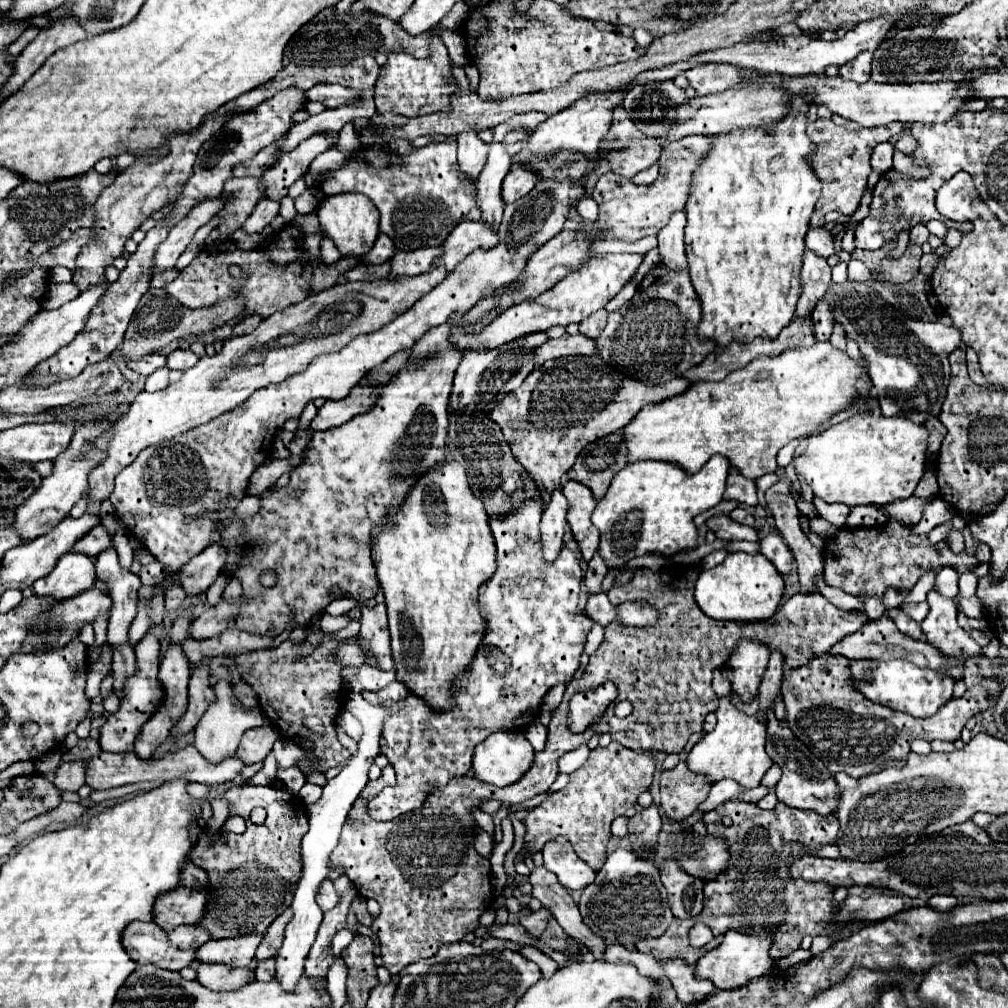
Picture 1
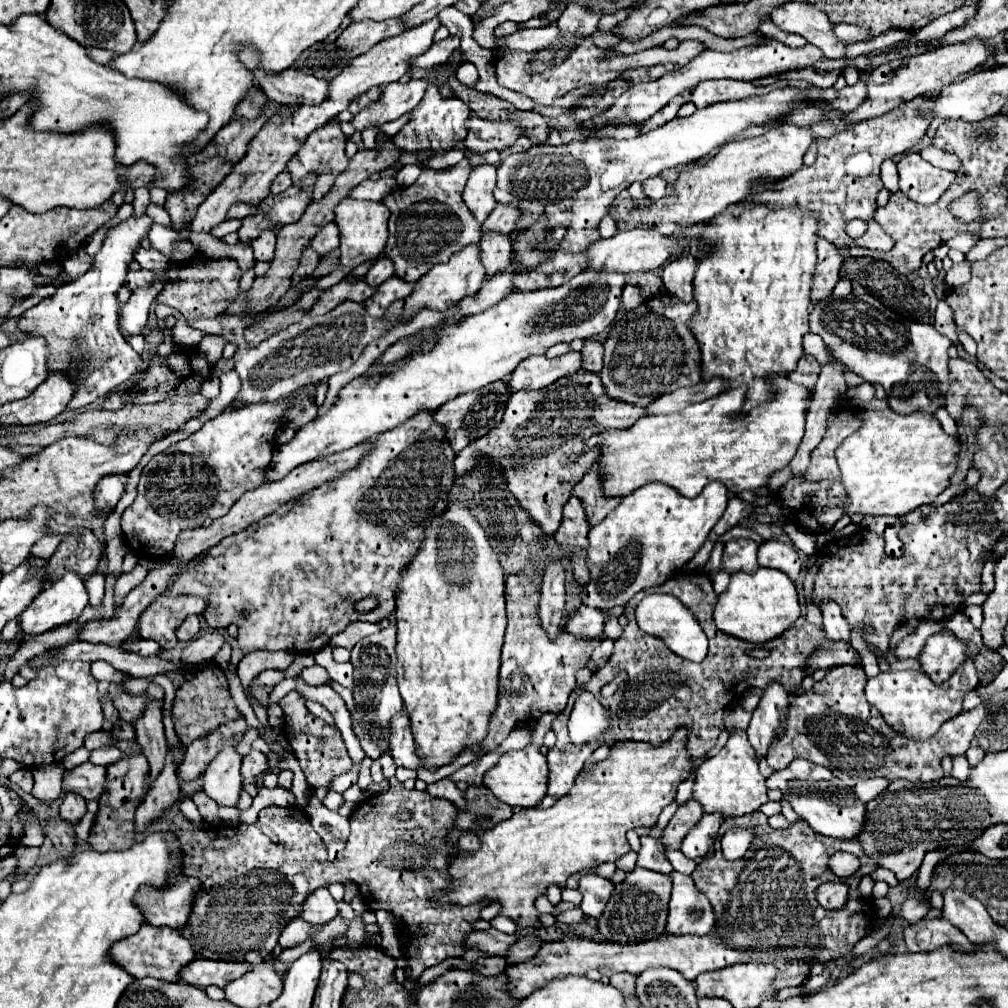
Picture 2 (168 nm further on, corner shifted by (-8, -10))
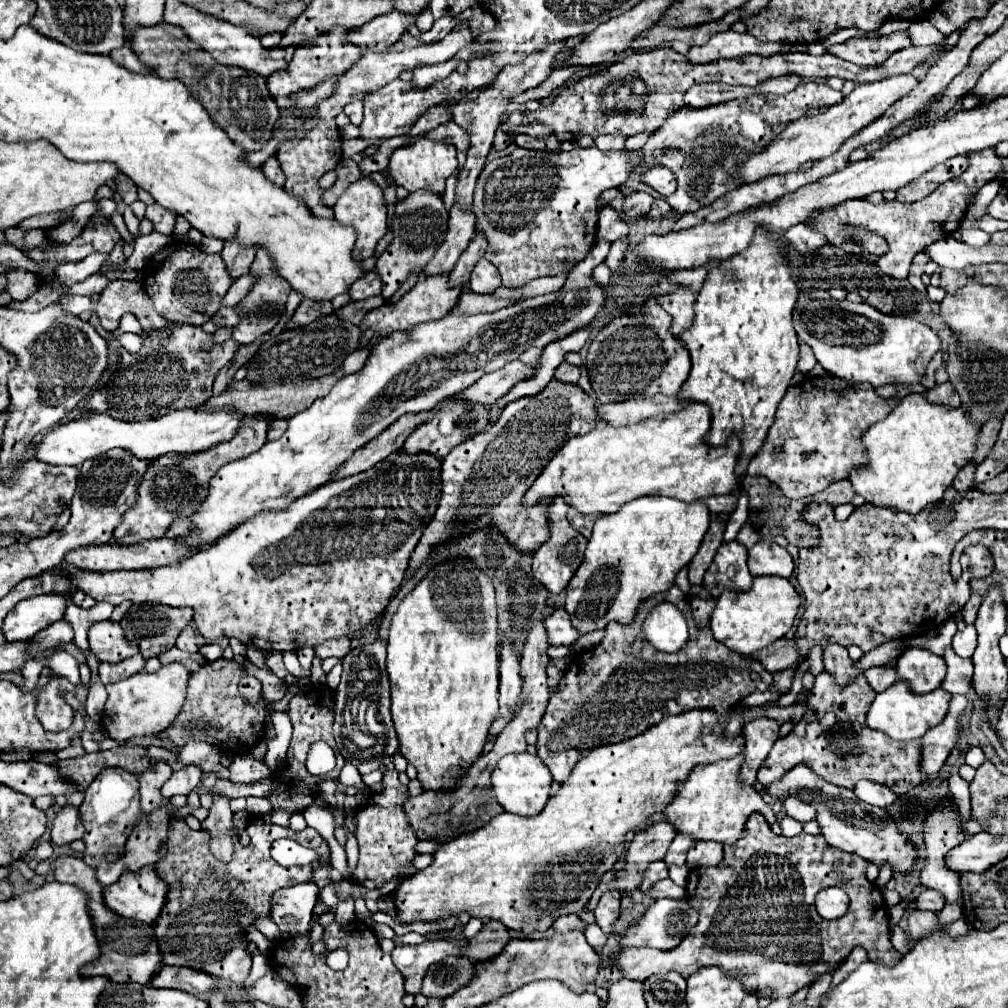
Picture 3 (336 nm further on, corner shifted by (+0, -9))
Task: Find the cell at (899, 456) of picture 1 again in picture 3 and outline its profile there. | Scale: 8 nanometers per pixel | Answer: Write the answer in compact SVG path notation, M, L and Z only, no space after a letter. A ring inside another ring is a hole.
M911 393L883 421L873 423L863 433L861 443L865 445L865 463L849 471L849 481L855 493L865 497L865 501L871 505L917 515L925 505L939 501L943 497L943 491L953 483L957 471L965 465L965 461L973 459L977 435L979 425L971 423L961 407L945 409L941 405L929 403L919 393Z

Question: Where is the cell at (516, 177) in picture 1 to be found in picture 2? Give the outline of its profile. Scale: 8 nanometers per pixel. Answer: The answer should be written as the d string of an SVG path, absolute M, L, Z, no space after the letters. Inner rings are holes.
M497 204L495 210L491 212L491 216L481 226L481 238L487 232L511 234L511 230L515 228L515 222L517 220L519 220L519 212L515 212L515 208L507 208L505 204Z

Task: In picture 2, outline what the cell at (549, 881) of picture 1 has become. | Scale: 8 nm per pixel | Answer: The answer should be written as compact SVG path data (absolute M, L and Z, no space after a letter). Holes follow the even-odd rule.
M627 972L611 974L609 984L615 986L617 990L621 990L625 996L637 996L637 992L635 992L635 976L631 976L631 974L627 974Z

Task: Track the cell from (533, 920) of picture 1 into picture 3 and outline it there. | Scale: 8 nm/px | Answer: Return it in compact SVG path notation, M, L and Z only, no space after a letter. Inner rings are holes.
M489 921L483 925L483 929L471 939L469 947L461 953L469 957L471 961L487 961L503 951L503 947L509 943L509 931L499 921Z

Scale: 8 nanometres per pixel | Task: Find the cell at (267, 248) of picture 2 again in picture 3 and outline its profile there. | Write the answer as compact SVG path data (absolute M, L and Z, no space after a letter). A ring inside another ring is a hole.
M265 247L257 249L255 261L251 265L251 273L255 275L255 285L251 293L239 303L239 315L241 317L281 315L291 285L277 275L273 267L273 259Z

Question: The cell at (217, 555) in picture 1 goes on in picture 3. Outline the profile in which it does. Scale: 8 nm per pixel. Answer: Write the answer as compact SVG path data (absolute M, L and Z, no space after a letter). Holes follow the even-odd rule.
M131 605L121 619L125 637L137 637L139 651L145 659L157 657L171 649L179 631L193 619L191 609L177 609L169 605Z

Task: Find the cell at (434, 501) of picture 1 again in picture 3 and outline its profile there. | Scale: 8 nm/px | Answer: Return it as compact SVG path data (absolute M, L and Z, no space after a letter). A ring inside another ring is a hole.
M455 557L431 567L413 591L401 599L401 605L391 619L387 645L391 713L399 737L399 751L415 765L423 789L453 787L457 777L461 777L481 755L489 727L499 711L497 667L497 607L491 579L487 579L475 559L469 557ZM465 627L473 629L473 633L467 633Z

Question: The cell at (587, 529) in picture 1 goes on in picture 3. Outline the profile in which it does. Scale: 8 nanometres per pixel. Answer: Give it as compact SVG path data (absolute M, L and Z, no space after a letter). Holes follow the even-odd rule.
M555 499L549 507L549 527L551 527L551 537L549 541L545 541L533 555L533 575L551 591L551 593L561 593L571 577L575 575L577 567L581 565L583 561L583 551L585 551L585 545L587 545L587 539L577 533L569 519L567 519L567 509L569 505L565 503L565 499Z

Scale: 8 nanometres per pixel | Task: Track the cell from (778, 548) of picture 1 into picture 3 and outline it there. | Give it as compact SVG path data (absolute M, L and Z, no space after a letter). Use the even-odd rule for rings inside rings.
M759 541L749 549L749 571L753 577L757 575L779 575L791 577L793 573L793 559L785 547L777 543Z

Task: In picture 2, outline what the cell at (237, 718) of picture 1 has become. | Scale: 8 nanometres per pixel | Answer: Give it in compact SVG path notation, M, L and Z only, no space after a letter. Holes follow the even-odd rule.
M225 742L219 756L207 768L203 776L203 790L219 806L237 806L241 794L241 756L237 754L235 742Z

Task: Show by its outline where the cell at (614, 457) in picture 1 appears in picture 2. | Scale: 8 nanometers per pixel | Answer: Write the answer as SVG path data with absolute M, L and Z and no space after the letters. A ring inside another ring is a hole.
M591 468L581 482L573 488L573 494L581 500L585 514L587 514L587 522L591 526L599 524L611 510L615 510L621 502L621 498L605 498L601 494L601 478L597 468Z

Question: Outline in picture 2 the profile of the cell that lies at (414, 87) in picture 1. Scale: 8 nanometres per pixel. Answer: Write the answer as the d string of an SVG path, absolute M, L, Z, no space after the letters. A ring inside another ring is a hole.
M427 88L423 100L413 110L411 122L393 138L395 146L405 152L421 152L421 150L433 150L433 154L443 154L447 150L453 150L465 136L465 122L471 116L469 106L463 100L443 100L439 94L439 88Z

